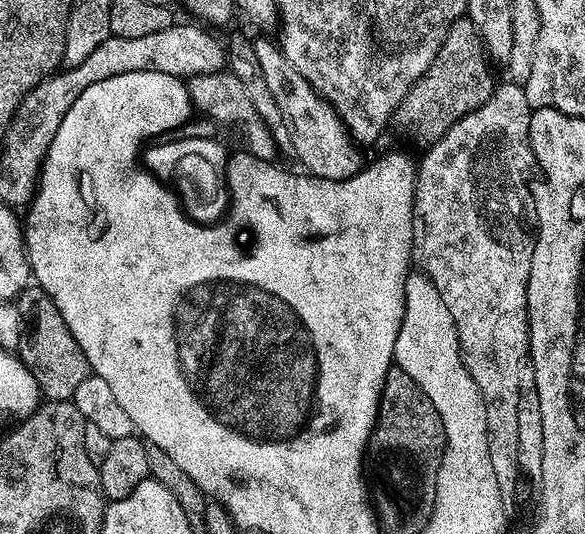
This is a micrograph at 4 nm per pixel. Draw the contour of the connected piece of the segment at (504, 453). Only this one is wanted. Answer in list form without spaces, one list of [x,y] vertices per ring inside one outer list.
[[[504,81],[504,84],[497,86],[492,92],[490,101],[486,101],[486,105],[482,105],[478,109],[474,109],[474,113],[470,113],[466,117],[462,117],[457,123],[455,123],[448,132],[446,132],[441,139],[434,144],[431,144],[427,148],[428,151],[424,155],[424,160],[419,160],[416,169],[416,196],[414,197],[414,209],[412,210],[412,216],[414,217],[414,233],[412,234],[412,257],[417,267],[423,274],[427,275],[428,280],[434,285],[434,289],[438,289],[440,294],[440,300],[446,305],[446,309],[450,313],[450,317],[454,317],[454,325],[456,326],[456,332],[458,333],[458,341],[460,342],[460,356],[462,361],[466,365],[466,369],[470,373],[470,377],[474,377],[474,385],[478,385],[480,390],[480,398],[484,404],[484,416],[486,417],[486,445],[488,446],[488,456],[490,457],[490,469],[494,473],[494,477],[498,481],[498,493],[500,494],[500,500],[504,506],[505,512],[512,513],[512,510],[516,507],[516,482],[522,479],[522,472],[520,470],[520,450],[518,449],[518,397],[520,396],[520,370],[522,365],[529,358],[528,354],[528,282],[530,281],[530,265],[532,264],[532,258],[534,257],[534,249],[536,248],[536,232],[538,230],[538,224],[536,222],[536,195],[528,188],[528,178],[531,177],[532,171],[534,175],[534,168],[536,167],[536,158],[532,152],[532,142],[529,141],[530,137],[530,117],[532,116],[533,108],[528,106],[526,101],[526,93],[523,86],[511,81]]]

